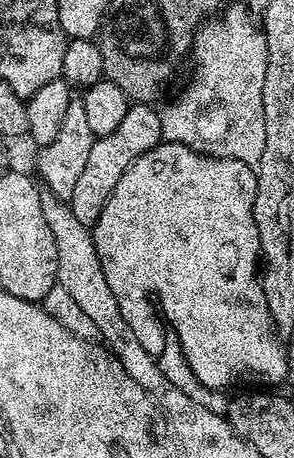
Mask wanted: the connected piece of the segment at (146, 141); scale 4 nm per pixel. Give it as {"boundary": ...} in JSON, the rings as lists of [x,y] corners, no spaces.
{"boundary":[[[132,104],[114,132],[95,139],[89,152],[89,160],[81,171],[81,176],[73,188],[73,196],[69,200],[73,216],[85,226],[94,226],[101,216],[101,208],[105,208],[105,200],[109,200],[113,188],[117,188],[117,180],[125,176],[125,172],[142,154],[149,152],[162,141],[159,110],[151,104]]]}

